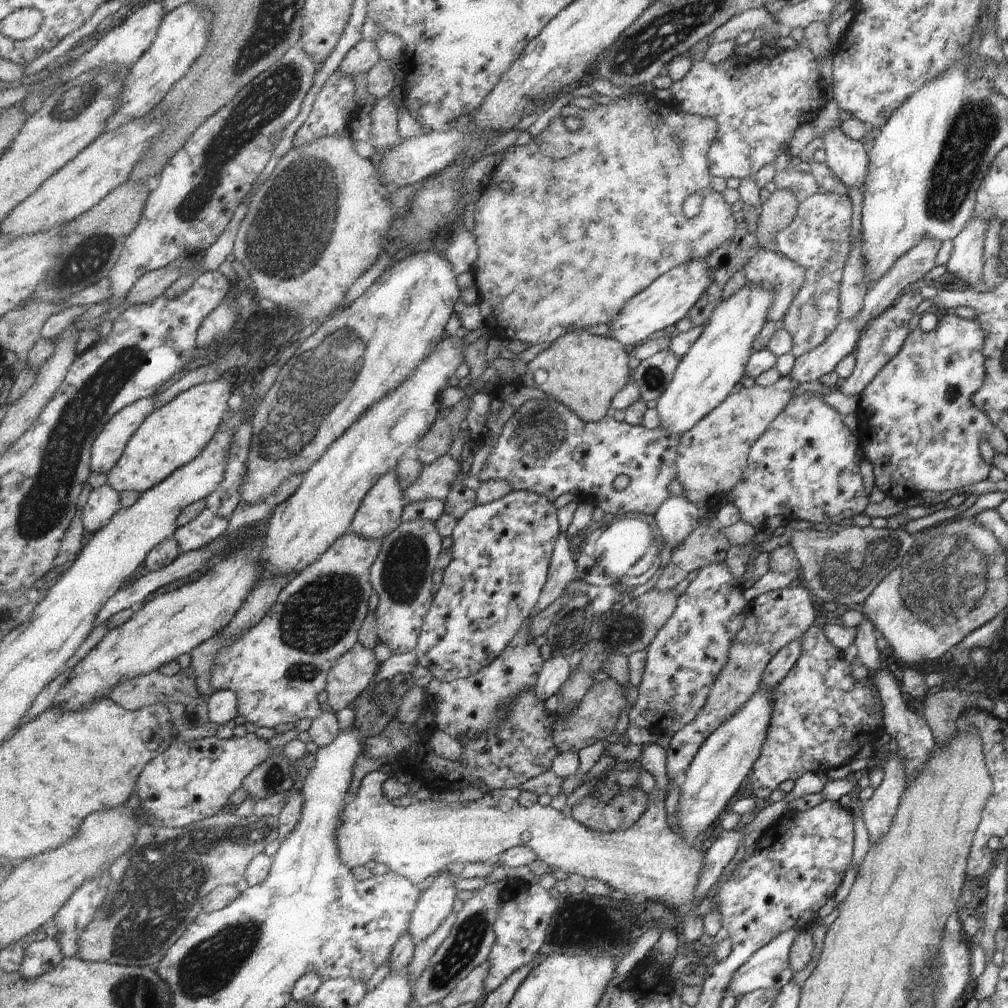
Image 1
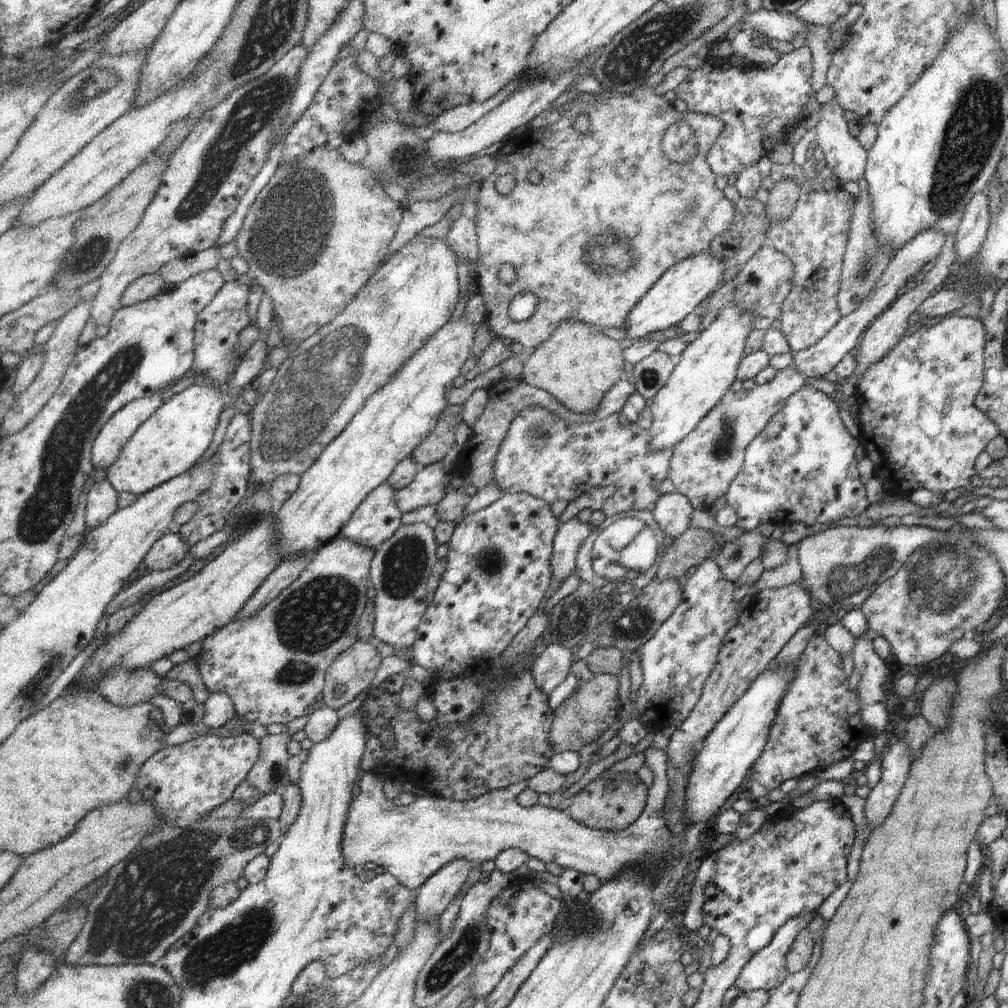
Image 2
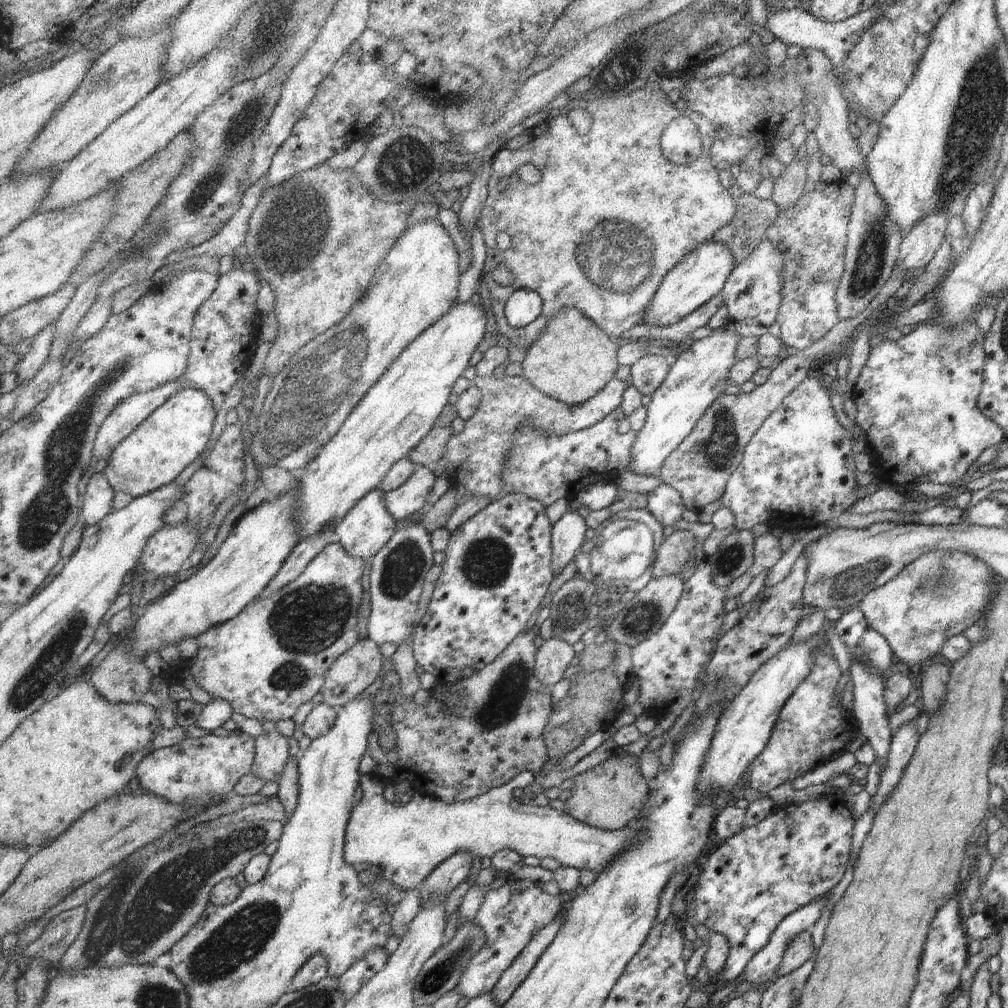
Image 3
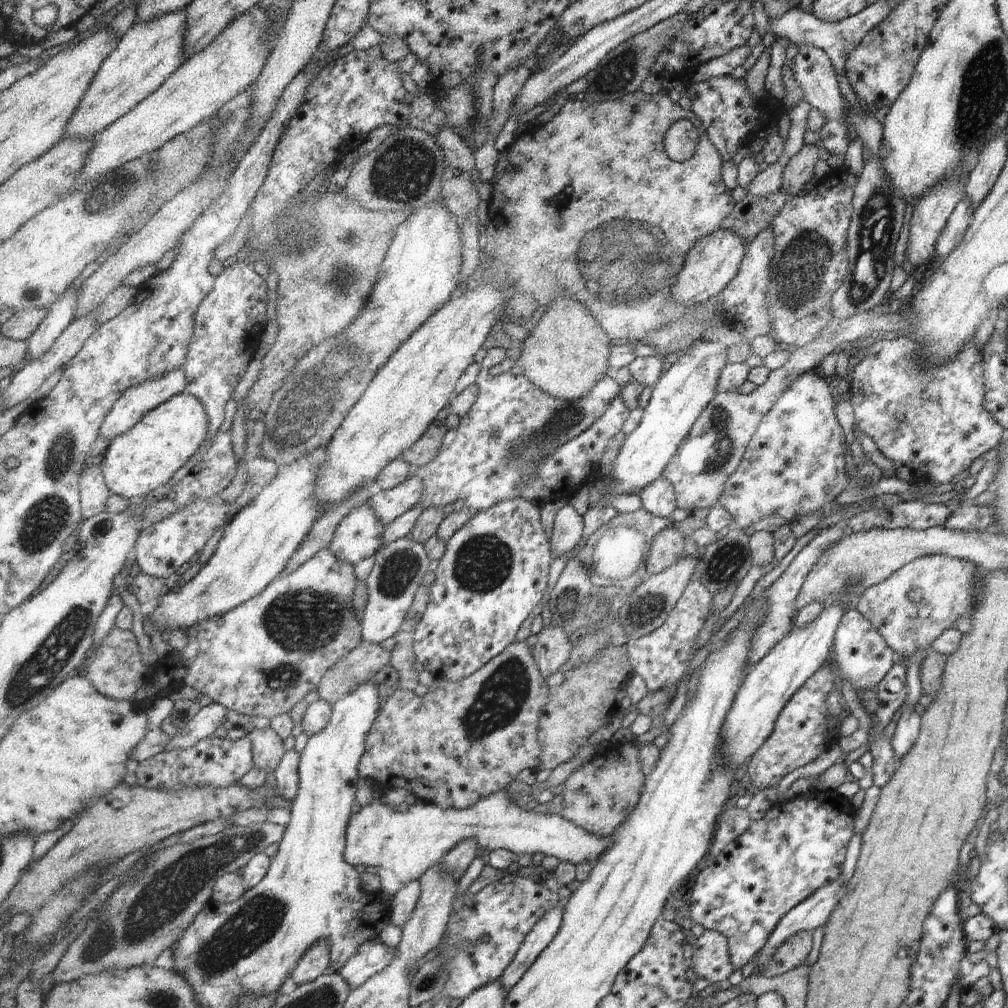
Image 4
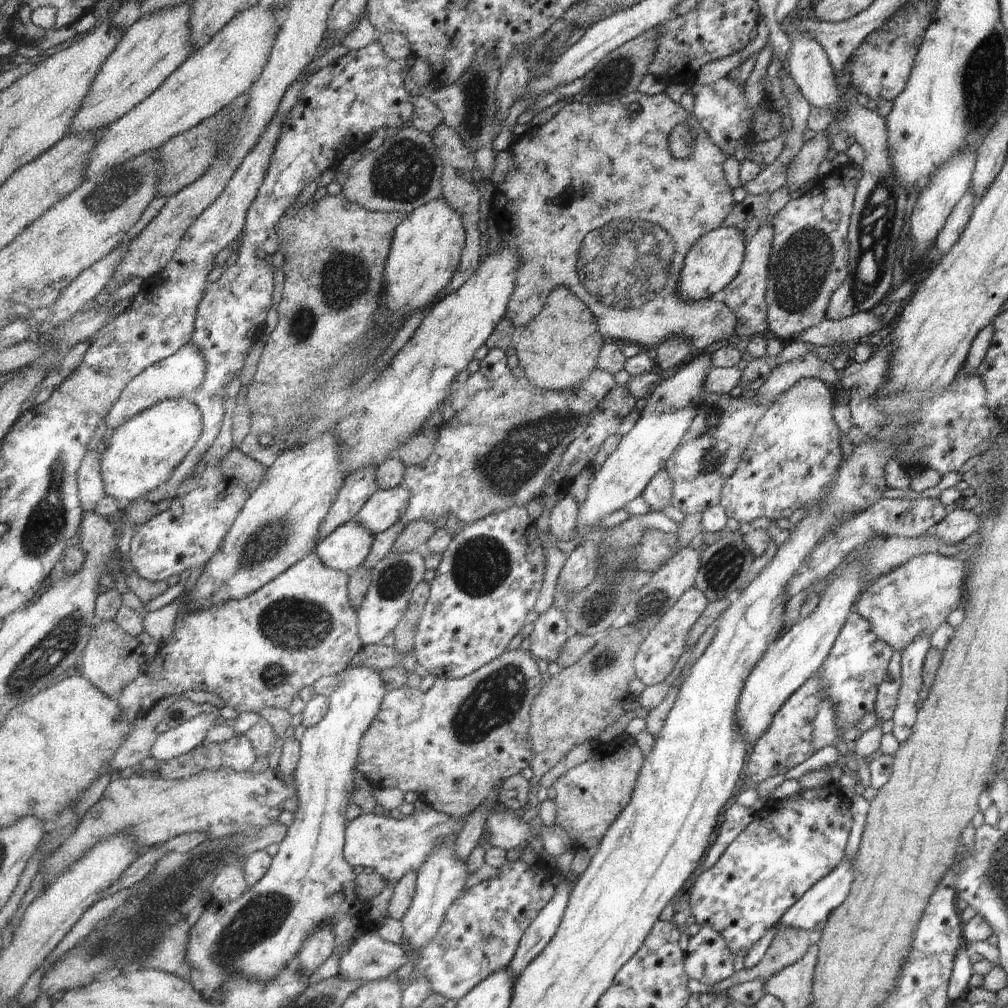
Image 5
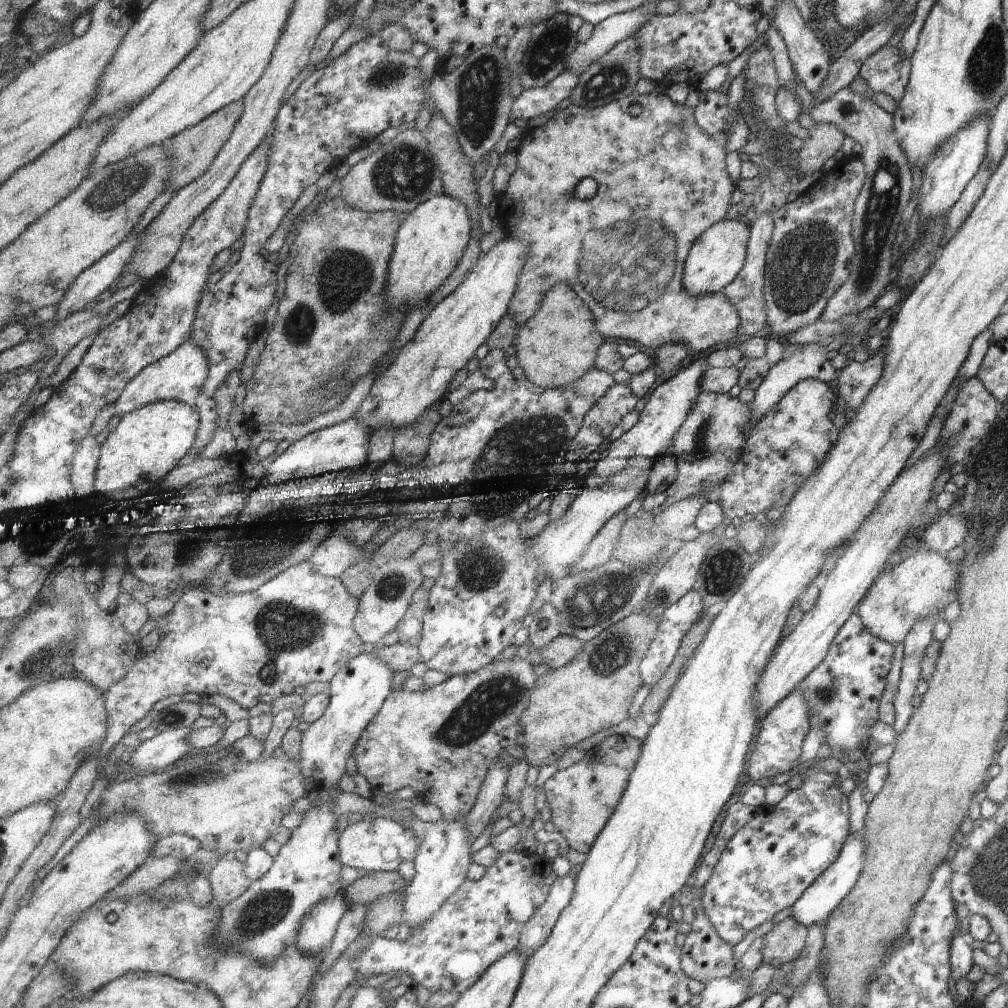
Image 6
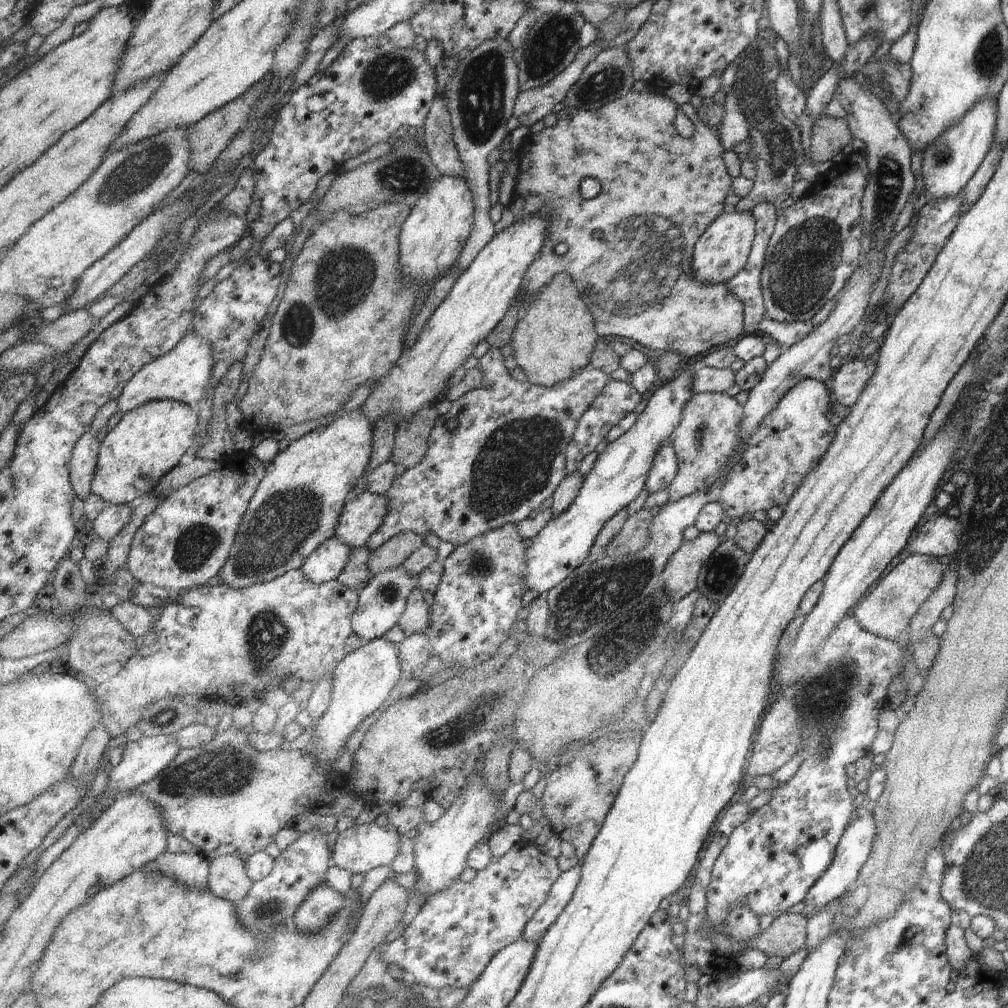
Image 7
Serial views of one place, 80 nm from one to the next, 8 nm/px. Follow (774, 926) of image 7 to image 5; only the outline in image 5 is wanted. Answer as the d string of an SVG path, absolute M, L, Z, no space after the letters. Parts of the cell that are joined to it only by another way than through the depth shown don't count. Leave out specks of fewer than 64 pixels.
M794 928L779 931L764 952L763 958L753 968L743 968L743 972L735 973L731 980L715 986L715 990L723 990L723 988L727 990L731 986L735 987L735 984L741 985L741 982L749 982L754 978L766 981L785 967L800 961L811 944L809 933L809 931Z

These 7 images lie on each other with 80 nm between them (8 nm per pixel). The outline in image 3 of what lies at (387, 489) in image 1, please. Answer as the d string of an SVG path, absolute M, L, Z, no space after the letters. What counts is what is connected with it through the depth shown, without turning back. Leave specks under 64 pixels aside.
M381 489L371 491L369 495L358 502L358 506L351 510L350 514L343 519L342 523L336 525L334 530L337 534L337 541L341 543L348 553L356 557L363 557L371 560L397 532L397 519L387 508L385 495Z

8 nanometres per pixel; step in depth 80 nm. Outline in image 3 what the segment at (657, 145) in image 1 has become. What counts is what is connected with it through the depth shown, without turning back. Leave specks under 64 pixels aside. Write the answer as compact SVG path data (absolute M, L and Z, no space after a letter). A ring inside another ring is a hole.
M645 87L627 96L601 97L593 102L573 100L567 108L560 108L556 117L533 122L521 135L508 142L494 166L493 176L488 180L488 197L479 220L486 249L483 281L493 297L491 310L497 318L499 332L513 345L529 349L548 331L549 323L562 307L577 307L613 339L635 324L643 323L647 305L667 274L697 247L711 242L715 232L729 225L737 214L736 200L721 184L720 170L712 162L714 129L715 124L702 114L689 108L677 108L663 89ZM577 110L589 124L587 134L581 134L571 120ZM679 117L692 118L699 124L704 151L694 163L675 166L661 152L661 136L667 124ZM527 164L540 170L539 182L529 184L517 174L517 170ZM505 177L510 178L510 183L501 191L499 179ZM617 224L627 224L639 230L651 242L643 242L643 238L633 230L619 230ZM501 262L514 276L509 288L502 288L491 276ZM519 288L537 291L543 299L543 312L525 328L511 327L507 322L501 324L502 306L497 302L497 298L505 298Z

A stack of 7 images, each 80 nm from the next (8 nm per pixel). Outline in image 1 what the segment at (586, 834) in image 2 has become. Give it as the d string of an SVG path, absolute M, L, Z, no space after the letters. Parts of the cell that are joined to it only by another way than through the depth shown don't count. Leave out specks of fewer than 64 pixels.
M656 743L641 748L640 766L655 776L657 790L651 794L648 808L640 820L630 830L617 833L590 830L572 817L568 819L559 810L541 804L524 807L519 802L523 790L518 787L491 792L469 806L420 799L402 808L383 794L388 773L383 770L368 772L360 782L357 798L347 803L339 814L335 838L341 860L351 869L374 860L417 886L451 865L489 863L507 850L531 848L549 867L555 866L567 874L581 874L588 880L601 880L625 893L631 902L639 899L657 901L689 915L695 904L695 890L706 852L681 842L667 825L663 798L671 784L667 773L668 750Z

